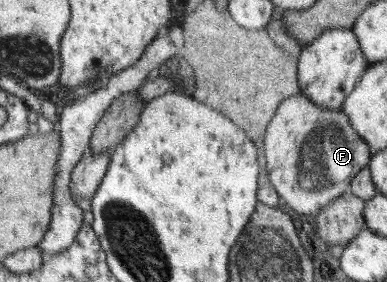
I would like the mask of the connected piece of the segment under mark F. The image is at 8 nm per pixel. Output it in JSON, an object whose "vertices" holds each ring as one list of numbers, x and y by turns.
{"vertices":[[302,92,281,102,265,137,268,179,292,210,307,216,309,200,303,194,323,195,325,202,328,188,349,188,350,178,367,167,371,153,342,112,312,104]]}

